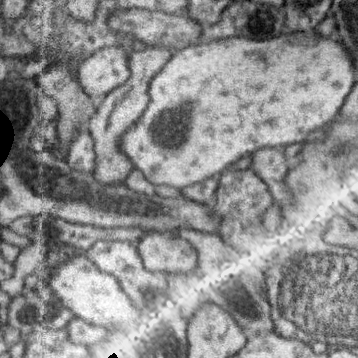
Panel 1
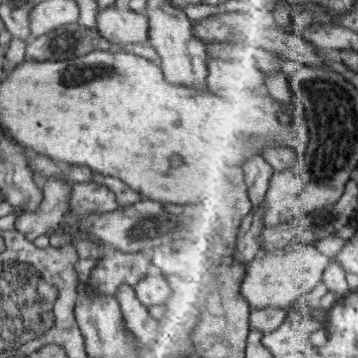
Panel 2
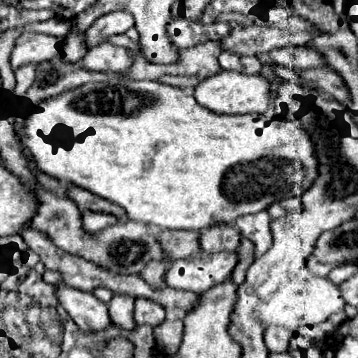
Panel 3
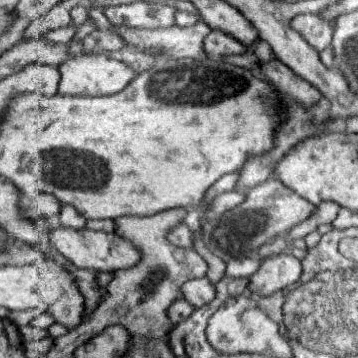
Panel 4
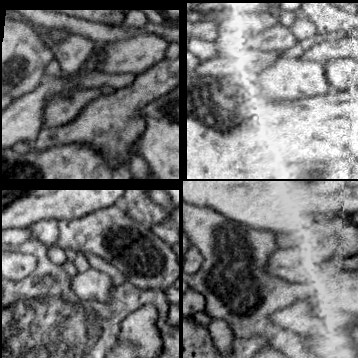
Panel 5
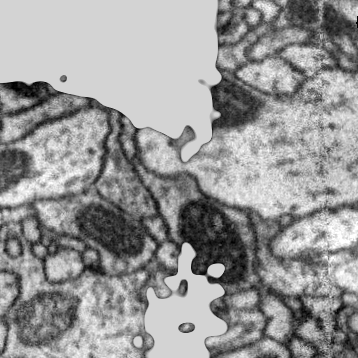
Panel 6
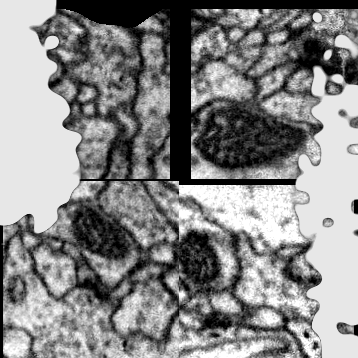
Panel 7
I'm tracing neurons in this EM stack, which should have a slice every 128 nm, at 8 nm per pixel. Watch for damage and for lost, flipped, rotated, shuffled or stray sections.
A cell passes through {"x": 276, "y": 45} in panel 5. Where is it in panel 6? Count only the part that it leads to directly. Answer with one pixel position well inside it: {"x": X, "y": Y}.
{"x": 238, "y": 30}

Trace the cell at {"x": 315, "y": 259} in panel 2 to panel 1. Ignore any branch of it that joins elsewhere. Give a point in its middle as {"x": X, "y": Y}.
{"x": 91, "y": 296}

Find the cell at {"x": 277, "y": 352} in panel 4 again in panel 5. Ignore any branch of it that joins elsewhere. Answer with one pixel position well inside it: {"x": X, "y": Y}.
{"x": 139, "y": 340}

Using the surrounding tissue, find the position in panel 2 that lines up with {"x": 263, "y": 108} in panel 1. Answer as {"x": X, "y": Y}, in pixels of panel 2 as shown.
{"x": 72, "y": 125}

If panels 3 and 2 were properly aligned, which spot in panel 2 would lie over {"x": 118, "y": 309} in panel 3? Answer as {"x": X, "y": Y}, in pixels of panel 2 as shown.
{"x": 112, "y": 283}

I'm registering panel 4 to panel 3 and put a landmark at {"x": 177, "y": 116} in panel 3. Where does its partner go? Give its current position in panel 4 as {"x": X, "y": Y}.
{"x": 152, "y": 100}

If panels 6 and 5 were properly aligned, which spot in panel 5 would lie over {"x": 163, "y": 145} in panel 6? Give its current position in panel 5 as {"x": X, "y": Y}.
{"x": 192, "y": 159}

